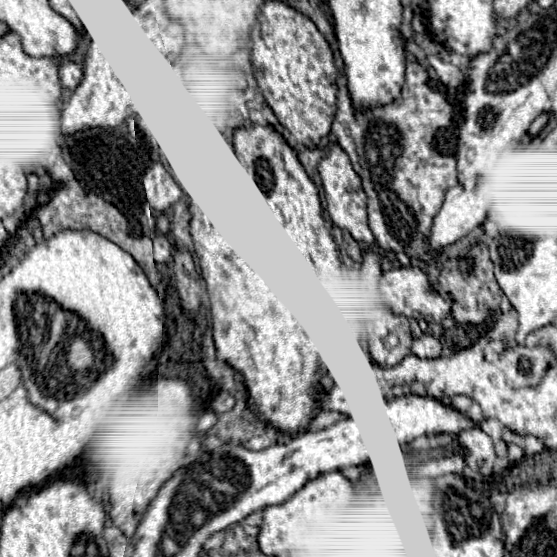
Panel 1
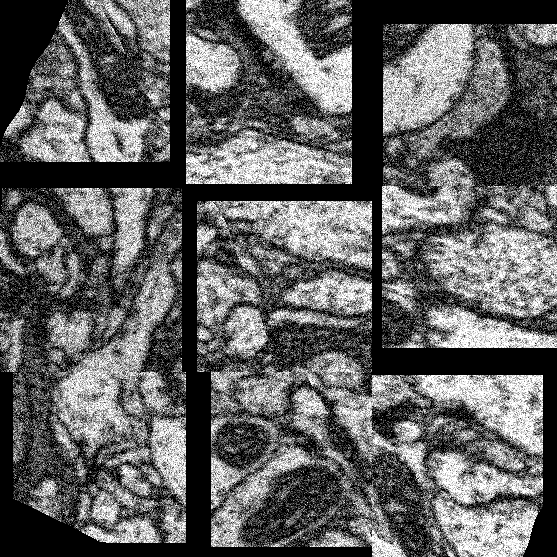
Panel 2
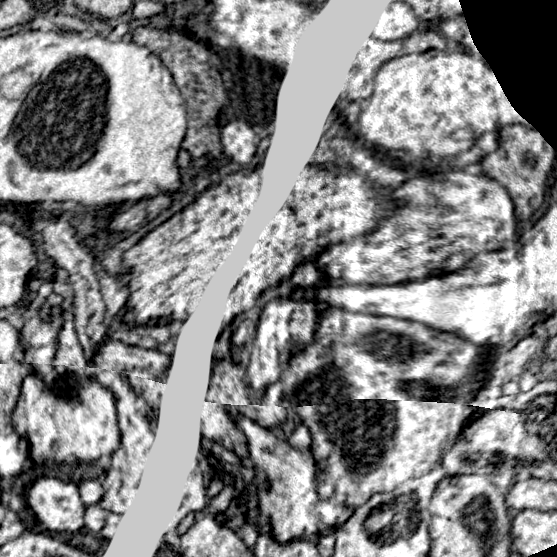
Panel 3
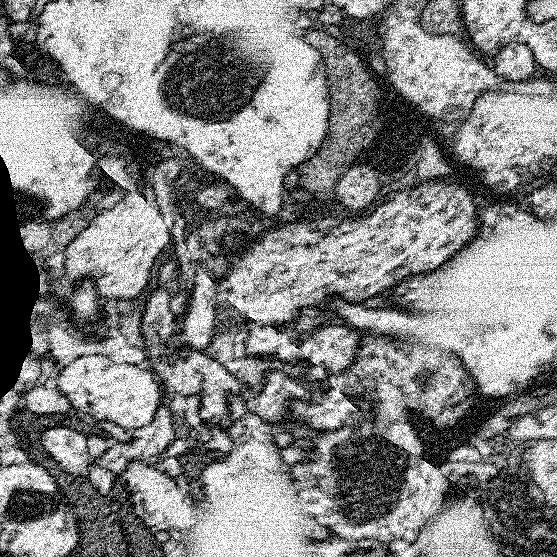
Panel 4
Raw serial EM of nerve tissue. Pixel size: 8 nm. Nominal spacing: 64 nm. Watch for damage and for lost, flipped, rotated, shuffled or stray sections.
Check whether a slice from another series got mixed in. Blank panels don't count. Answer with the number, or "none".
none

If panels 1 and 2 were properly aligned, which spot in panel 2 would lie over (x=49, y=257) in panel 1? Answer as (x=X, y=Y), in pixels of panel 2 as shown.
(x=460, y=36)

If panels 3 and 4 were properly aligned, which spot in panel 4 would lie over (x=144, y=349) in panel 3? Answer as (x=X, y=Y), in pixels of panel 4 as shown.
(x=239, y=381)

